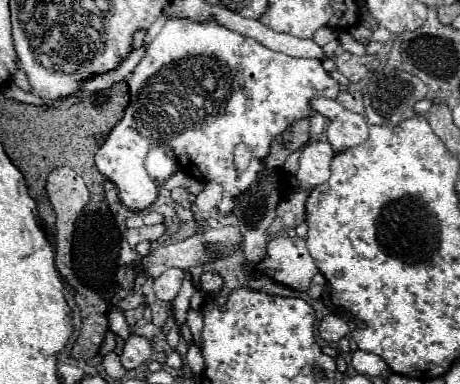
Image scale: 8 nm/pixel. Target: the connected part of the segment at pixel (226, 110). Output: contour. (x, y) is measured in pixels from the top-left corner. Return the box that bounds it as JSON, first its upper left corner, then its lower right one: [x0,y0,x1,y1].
[95,18,339,216]

